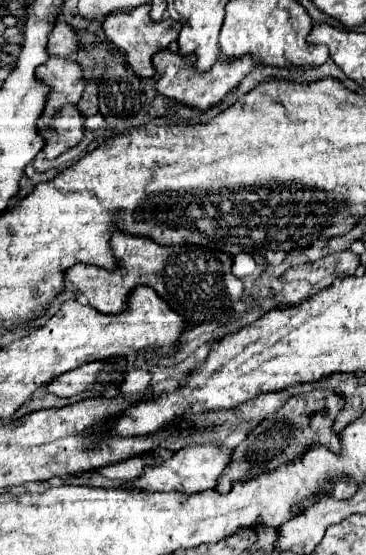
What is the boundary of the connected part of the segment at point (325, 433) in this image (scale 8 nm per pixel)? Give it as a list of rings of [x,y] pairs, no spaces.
[[[310,390],[310,392],[302,392],[302,394],[296,394],[292,396],[278,412],[276,416],[270,420],[270,422],[262,422],[258,428],[254,428],[248,438],[234,448],[234,454],[232,454],[232,462],[226,466],[226,472],[220,476],[220,482],[218,482],[218,490],[230,490],[230,484],[232,480],[244,480],[244,478],[250,478],[252,474],[262,474],[264,470],[272,470],[272,466],[280,466],[280,462],[286,462],[288,458],[296,458],[296,454],[300,454],[300,450],[304,450],[304,446],[308,446],[308,442],[324,442],[330,450],[338,450],[334,448],[334,432],[332,432],[332,424],[334,424],[334,418],[340,410],[340,396],[338,394],[332,394],[330,390]]]

